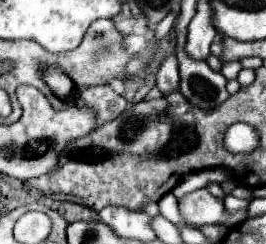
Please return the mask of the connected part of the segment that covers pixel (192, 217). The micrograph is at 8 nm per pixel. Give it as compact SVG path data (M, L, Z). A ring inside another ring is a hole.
M206 188L194 190L184 196L180 200L180 214L188 224L196 228L204 224L224 224L228 228L234 228L246 220L246 210L228 216L224 204L214 198Z

